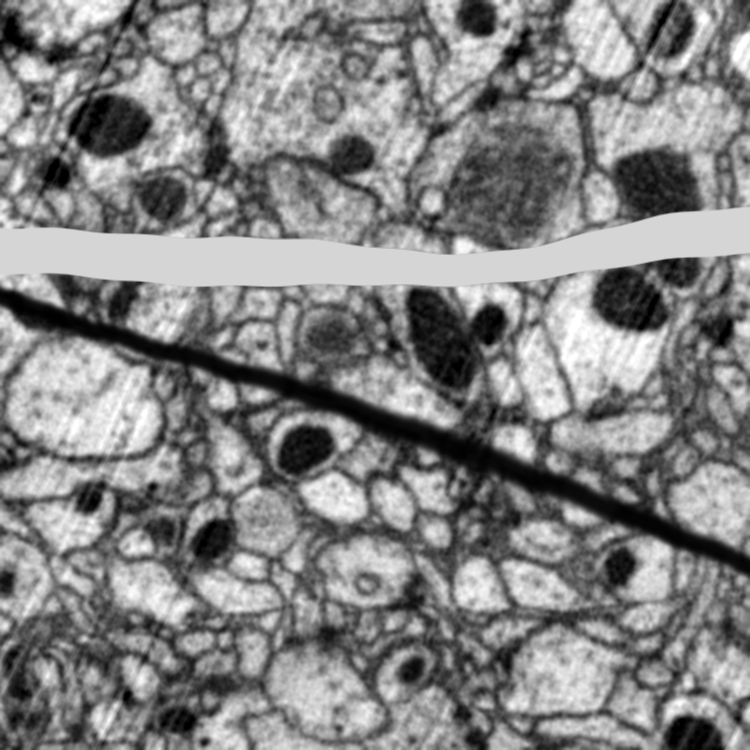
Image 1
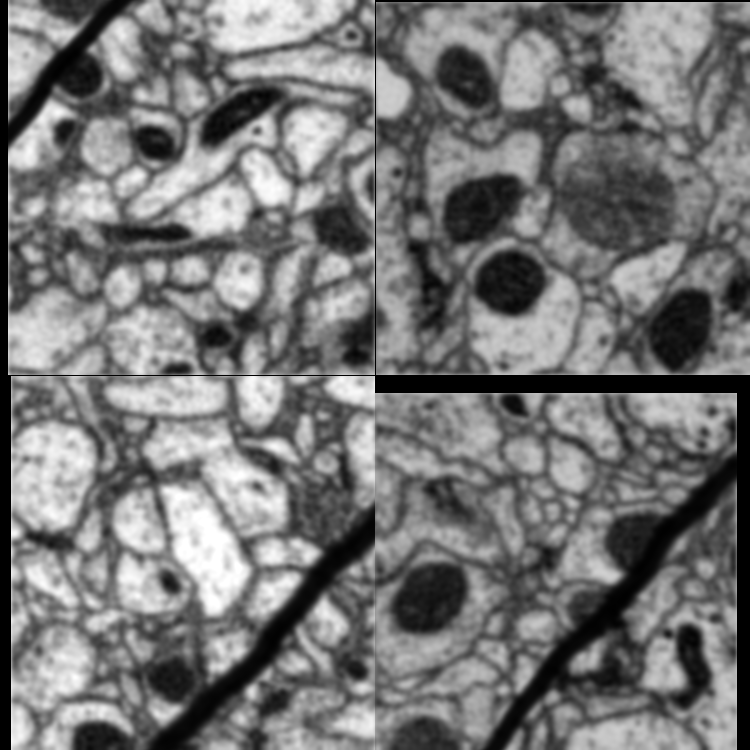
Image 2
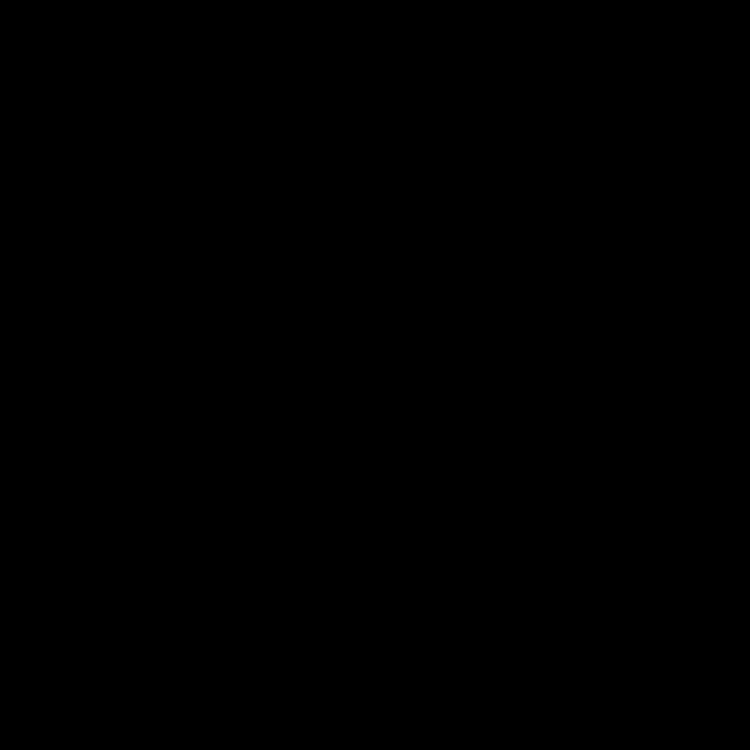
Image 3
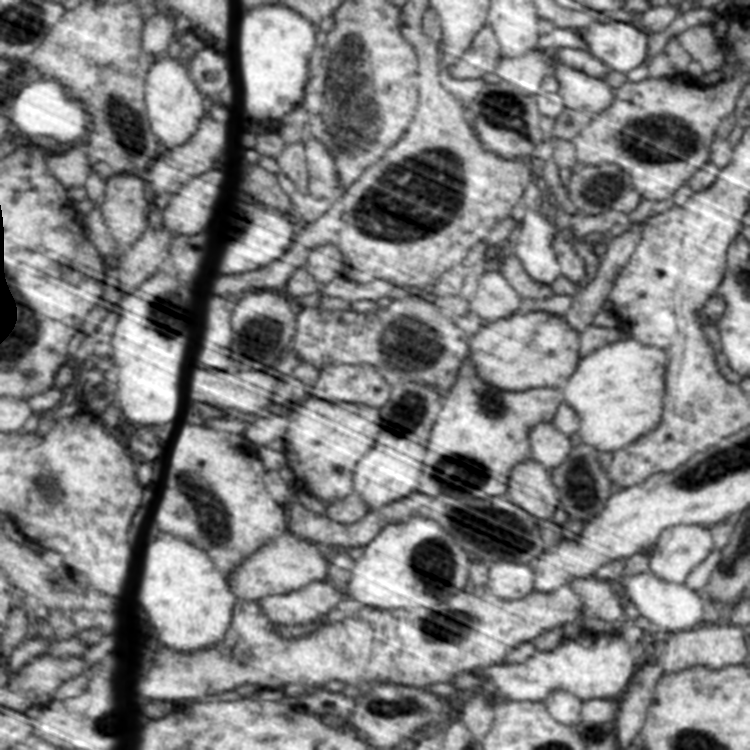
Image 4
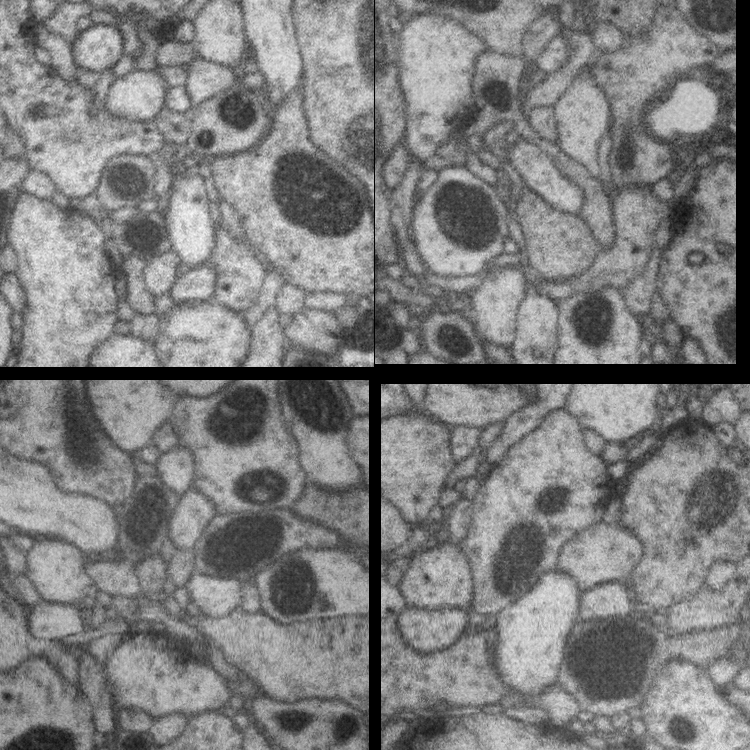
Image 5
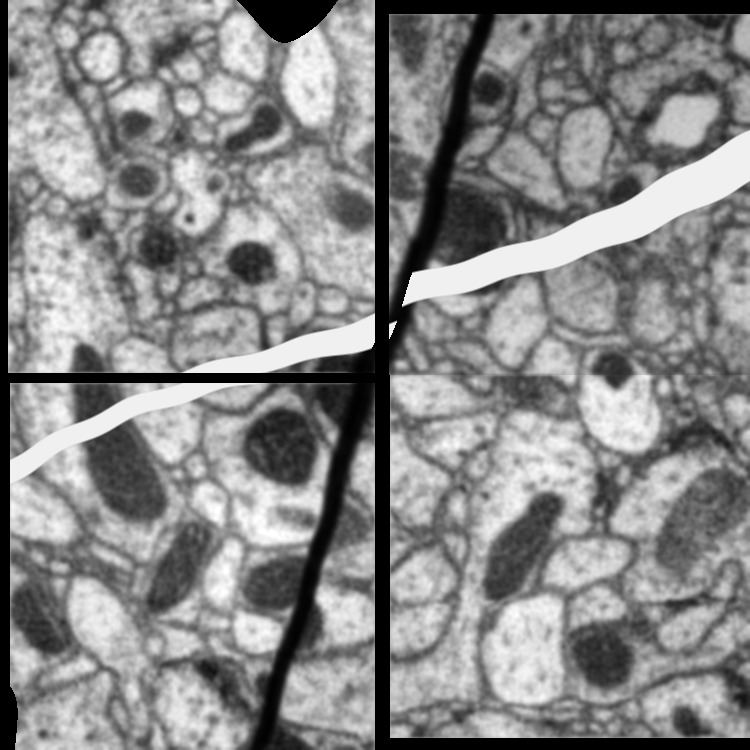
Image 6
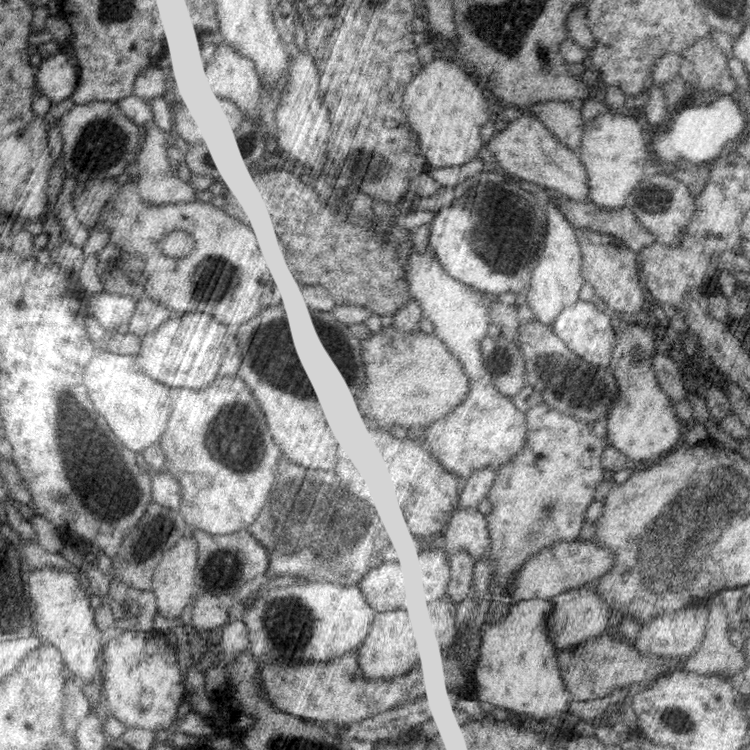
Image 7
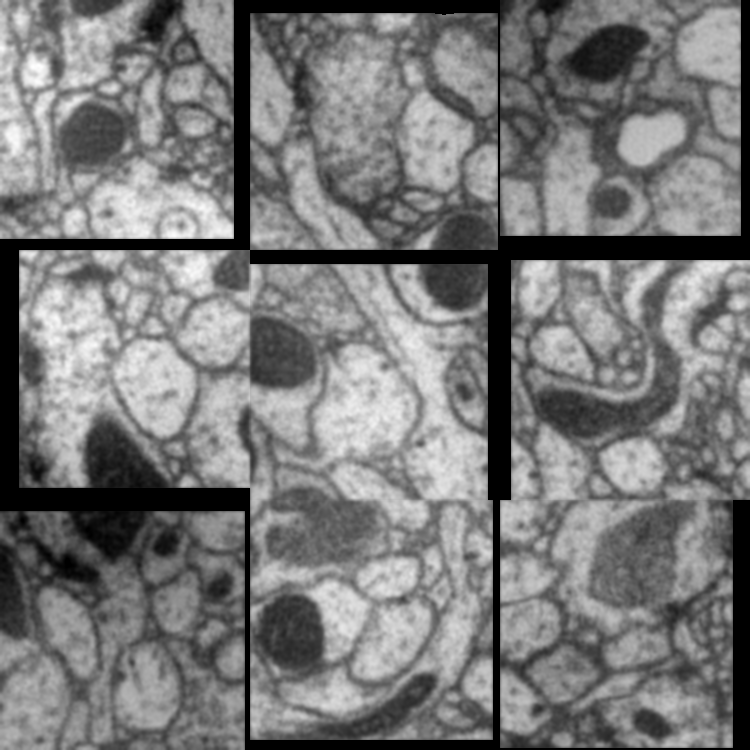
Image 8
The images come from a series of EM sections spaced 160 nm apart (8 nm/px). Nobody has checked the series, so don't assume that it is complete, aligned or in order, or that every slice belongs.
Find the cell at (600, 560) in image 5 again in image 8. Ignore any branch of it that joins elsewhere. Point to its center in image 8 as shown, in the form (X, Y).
(520, 575)

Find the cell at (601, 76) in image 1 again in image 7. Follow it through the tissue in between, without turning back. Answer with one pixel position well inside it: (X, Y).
(617, 160)

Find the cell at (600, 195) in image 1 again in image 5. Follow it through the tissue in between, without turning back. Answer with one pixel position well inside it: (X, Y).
(539, 174)

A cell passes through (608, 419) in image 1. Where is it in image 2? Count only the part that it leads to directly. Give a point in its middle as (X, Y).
(189, 395)

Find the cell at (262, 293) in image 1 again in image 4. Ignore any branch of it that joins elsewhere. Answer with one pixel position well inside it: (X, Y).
(337, 287)

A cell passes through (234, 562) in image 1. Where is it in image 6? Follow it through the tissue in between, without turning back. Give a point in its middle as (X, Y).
(257, 636)

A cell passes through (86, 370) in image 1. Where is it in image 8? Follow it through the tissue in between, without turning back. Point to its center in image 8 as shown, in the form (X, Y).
(159, 387)

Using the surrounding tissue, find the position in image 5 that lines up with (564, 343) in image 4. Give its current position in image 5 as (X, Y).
(175, 335)

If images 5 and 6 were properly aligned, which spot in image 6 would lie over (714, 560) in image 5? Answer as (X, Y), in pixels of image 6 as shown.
(723, 556)

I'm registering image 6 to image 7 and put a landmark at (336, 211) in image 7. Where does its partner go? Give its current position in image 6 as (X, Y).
(357, 211)

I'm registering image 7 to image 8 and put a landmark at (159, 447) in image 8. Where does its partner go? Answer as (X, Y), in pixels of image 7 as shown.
(135, 461)

